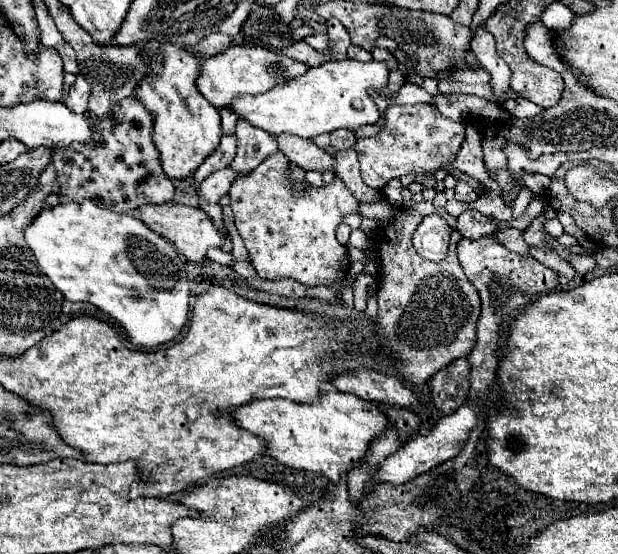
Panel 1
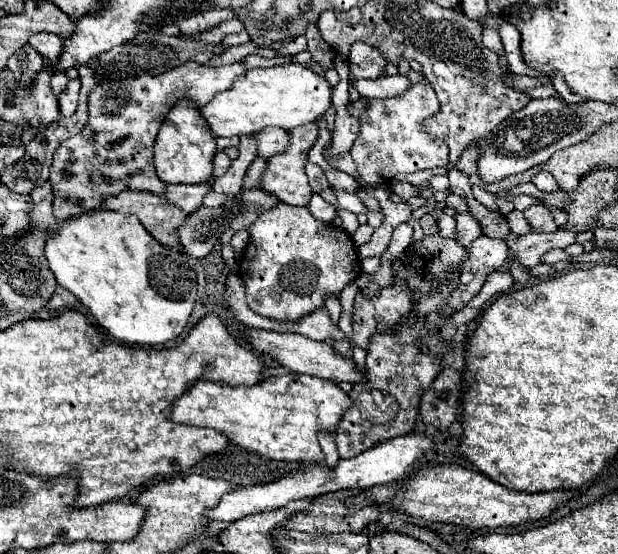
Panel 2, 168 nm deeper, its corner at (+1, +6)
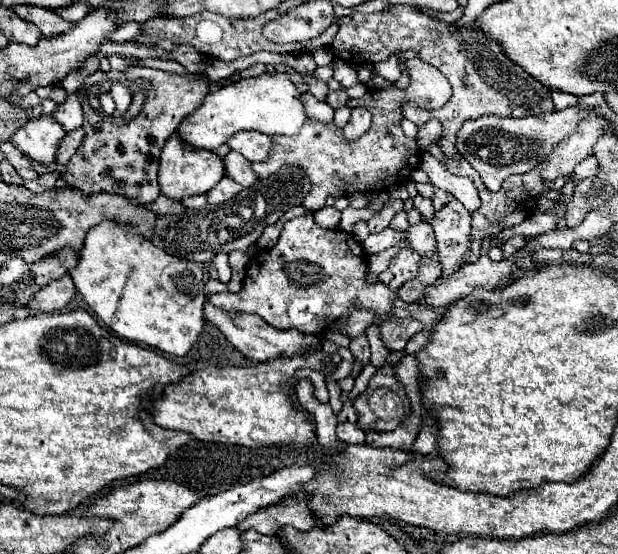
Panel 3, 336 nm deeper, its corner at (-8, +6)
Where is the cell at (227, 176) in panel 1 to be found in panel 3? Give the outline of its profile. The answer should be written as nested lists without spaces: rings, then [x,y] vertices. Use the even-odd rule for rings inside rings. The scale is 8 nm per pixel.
[[[160,195],[152,205],[148,203],[146,207],[152,209],[154,213],[158,213],[158,215],[176,215],[176,213],[184,213],[186,211],[182,201],[176,201],[172,197],[164,197],[164,195]]]

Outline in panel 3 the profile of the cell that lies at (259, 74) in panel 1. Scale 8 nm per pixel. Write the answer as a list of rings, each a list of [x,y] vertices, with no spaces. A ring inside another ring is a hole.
[[[132,67],[126,71],[110,71],[106,73],[106,87],[102,87],[102,71],[92,73],[90,77],[84,79],[84,83],[78,89],[80,103],[84,107],[84,139],[80,149],[70,157],[68,161],[68,171],[62,175],[62,179],[82,191],[86,197],[108,191],[116,195],[128,197],[132,203],[152,203],[160,195],[160,185],[158,185],[158,163],[160,163],[160,151],[166,143],[166,139],[178,129],[178,125],[188,117],[192,111],[200,107],[200,103],[206,99],[210,93],[210,79],[206,75],[176,75],[168,71],[158,71],[158,69],[148,69],[148,67]],[[116,87],[122,89],[118,95],[122,105],[114,101],[112,91]]]

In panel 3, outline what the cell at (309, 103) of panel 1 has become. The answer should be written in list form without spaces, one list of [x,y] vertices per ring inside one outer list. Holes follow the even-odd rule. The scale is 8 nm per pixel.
[[[262,73],[260,77],[240,79],[238,83],[228,83],[220,91],[208,95],[204,103],[180,123],[178,135],[190,145],[214,151],[226,143],[238,131],[260,131],[266,135],[296,135],[300,125],[308,119],[302,93],[290,81],[288,73]]]

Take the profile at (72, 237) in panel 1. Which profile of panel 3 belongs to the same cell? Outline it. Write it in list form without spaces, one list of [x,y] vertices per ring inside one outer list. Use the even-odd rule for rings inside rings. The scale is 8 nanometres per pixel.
[[[102,221],[86,235],[78,263],[68,271],[90,309],[122,339],[186,355],[204,325],[204,271],[194,261],[164,253],[132,225]]]

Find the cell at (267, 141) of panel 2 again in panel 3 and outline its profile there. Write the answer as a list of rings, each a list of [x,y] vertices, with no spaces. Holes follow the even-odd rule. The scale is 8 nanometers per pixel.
[[[240,131],[236,137],[230,137],[228,145],[242,153],[248,161],[264,161],[272,151],[272,137],[260,131]]]

